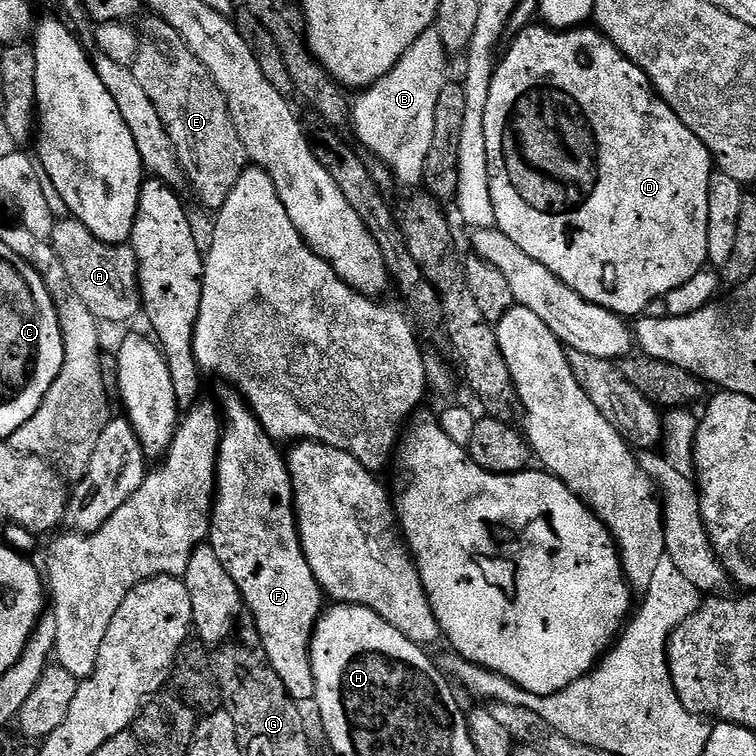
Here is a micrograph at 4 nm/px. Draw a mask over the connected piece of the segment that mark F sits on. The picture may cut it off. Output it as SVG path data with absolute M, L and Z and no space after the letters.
M231 394L224 400L224 412L222 408L222 435L220 438L220 450L216 453L216 491L214 493L214 503L212 506L212 515L208 526L208 540L210 546L214 550L214 554L218 554L218 562L222 562L222 566L226 566L226 574L230 574L230 578L234 578L234 582L240 591L241 601L252 611L252 620L256 623L256 632L260 635L260 644L264 647L262 651L263 659L267 665L274 670L274 674L278 674L278 678L282 678L282 686L286 686L286 690L292 696L293 700L303 702L303 700L311 701L316 695L316 687L314 686L314 674L312 673L312 631L316 629L316 621L320 619L326 608L326 597L324 589L320 583L314 578L314 574L310 570L310 562L306 562L306 554L300 545L300 531L296 529L296 509L292 498L292 479L288 473L288 465L282 452L279 452L277 441L268 435L268 431L260 425L260 420L256 417L255 412L248 407L247 403L239 395Z

